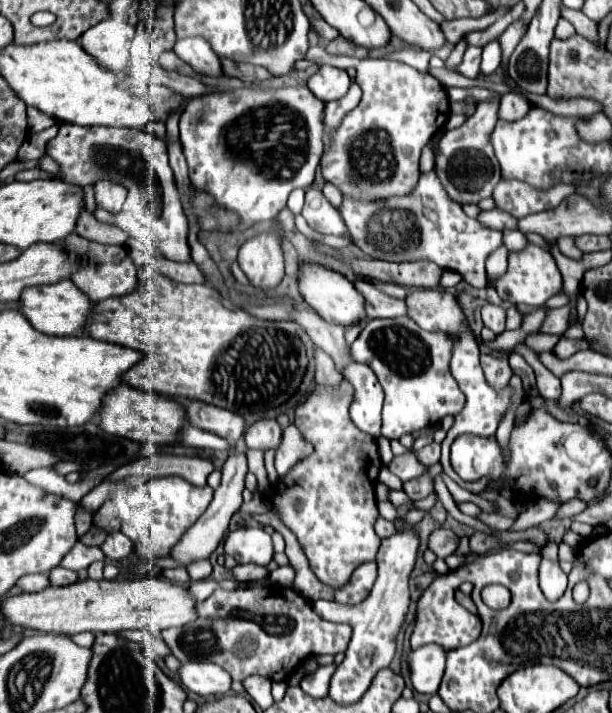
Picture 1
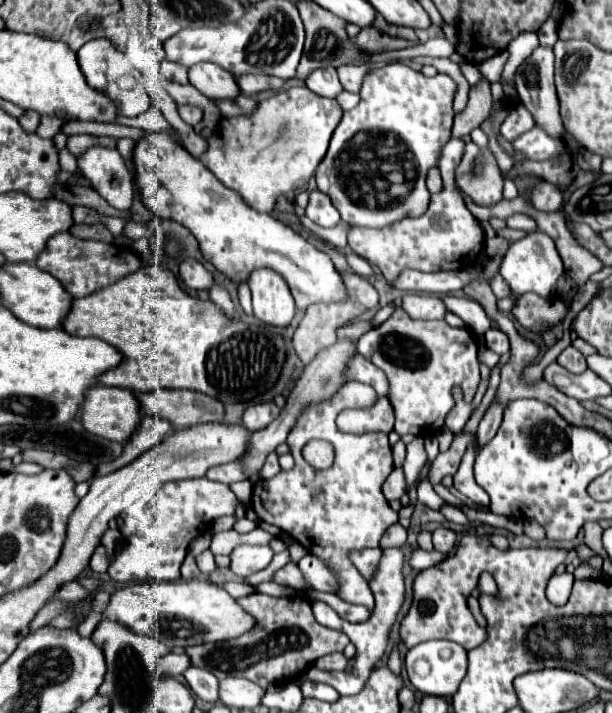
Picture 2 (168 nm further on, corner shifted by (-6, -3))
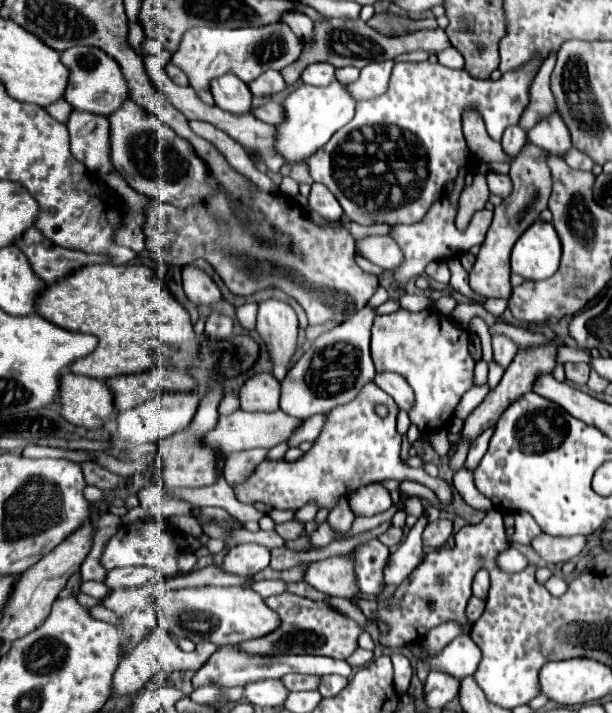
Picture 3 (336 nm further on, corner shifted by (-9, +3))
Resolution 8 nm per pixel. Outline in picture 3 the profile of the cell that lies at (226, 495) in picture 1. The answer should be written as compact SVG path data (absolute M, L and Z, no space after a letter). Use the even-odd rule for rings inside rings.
M363 308L313 342L313 346L297 360L297 364L287 372L285 380L281 382L279 408L285 414L299 420L307 420L315 414L325 414L329 412L329 408L353 400L361 392L361 388L373 380L375 366L369 354L373 318L375 312L371 308Z

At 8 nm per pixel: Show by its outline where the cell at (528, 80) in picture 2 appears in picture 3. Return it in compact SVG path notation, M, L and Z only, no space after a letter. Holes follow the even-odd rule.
M557 108L529 130L529 142L563 158L563 154L571 148L571 136Z

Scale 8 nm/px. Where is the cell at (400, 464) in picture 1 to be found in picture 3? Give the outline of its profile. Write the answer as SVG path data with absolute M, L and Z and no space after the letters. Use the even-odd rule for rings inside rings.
M379 482L359 488L357 496L353 496L353 510L361 512L363 516L373 516L373 514L385 512L387 508L391 508L391 504L393 504L391 492Z

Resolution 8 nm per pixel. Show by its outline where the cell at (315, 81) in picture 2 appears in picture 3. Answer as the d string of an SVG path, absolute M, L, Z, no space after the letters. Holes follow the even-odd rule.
M319 62L319 64L311 64L309 68L305 68L301 80L311 86L329 86L337 78L335 78L335 68L331 64Z

